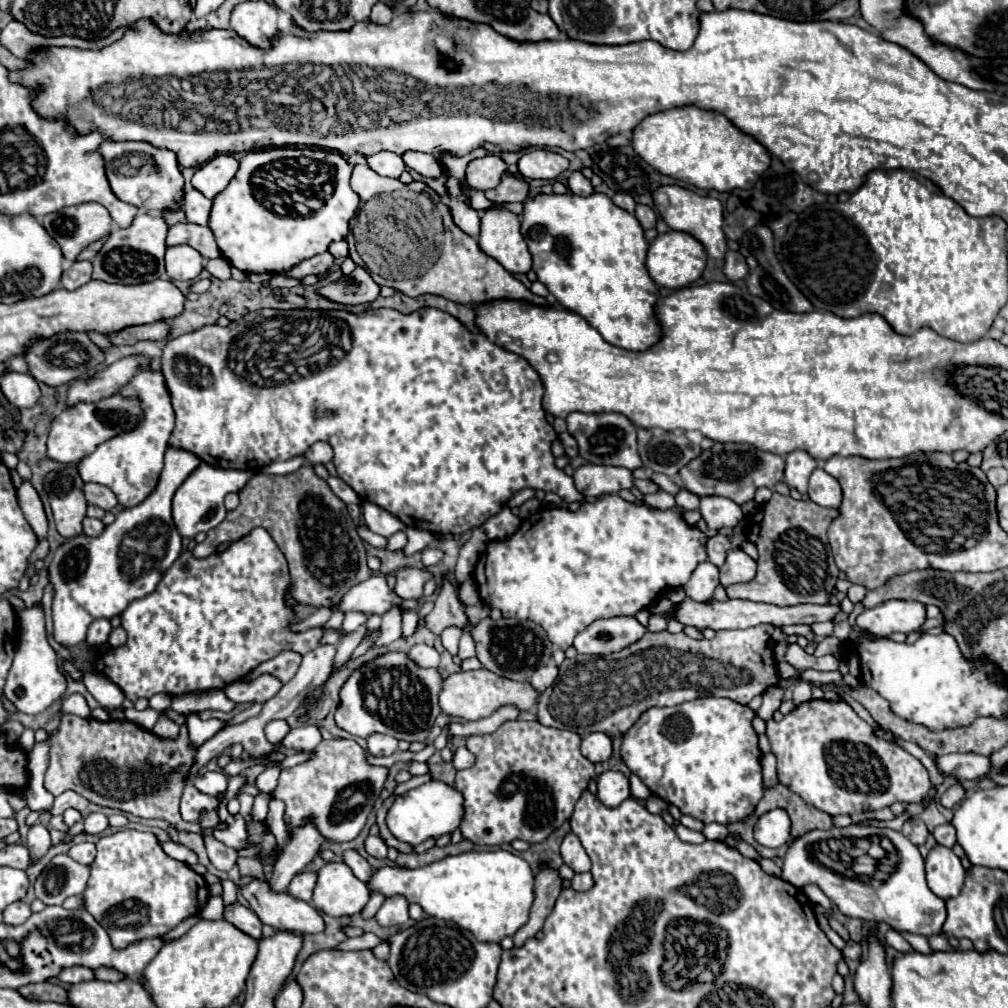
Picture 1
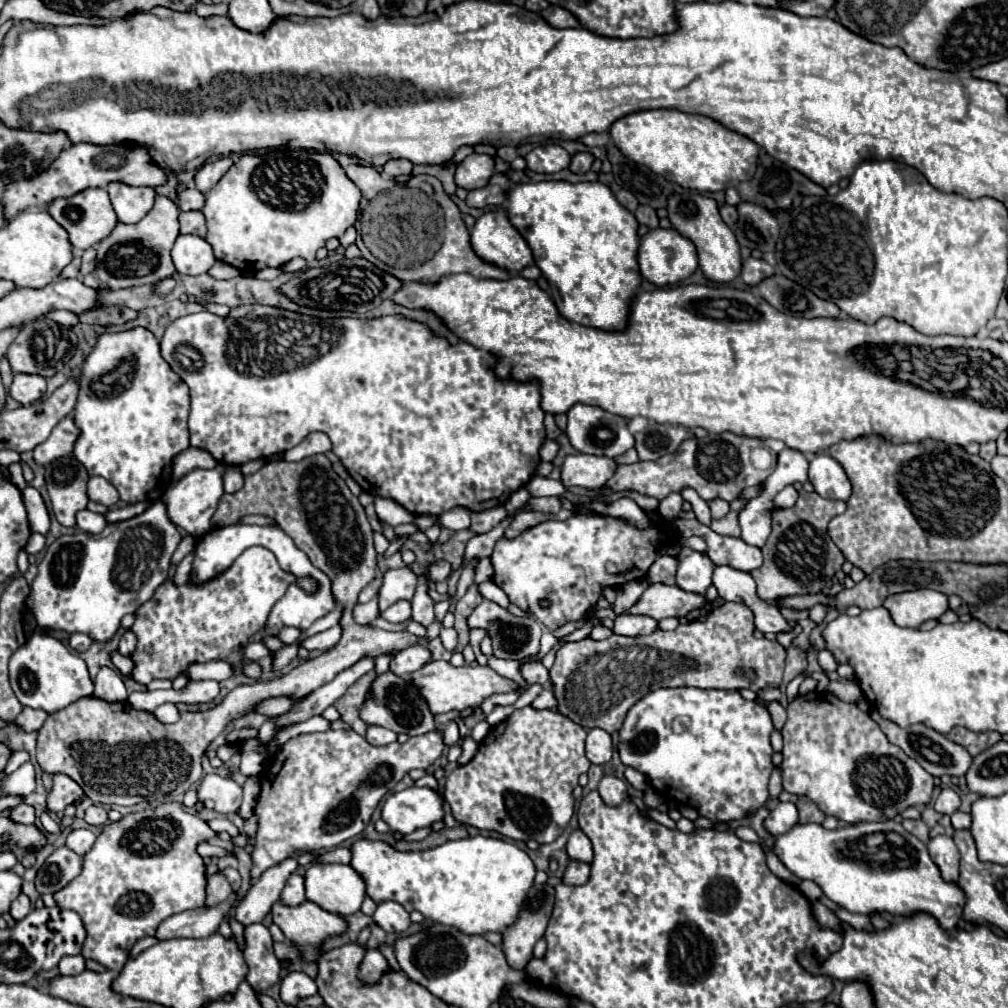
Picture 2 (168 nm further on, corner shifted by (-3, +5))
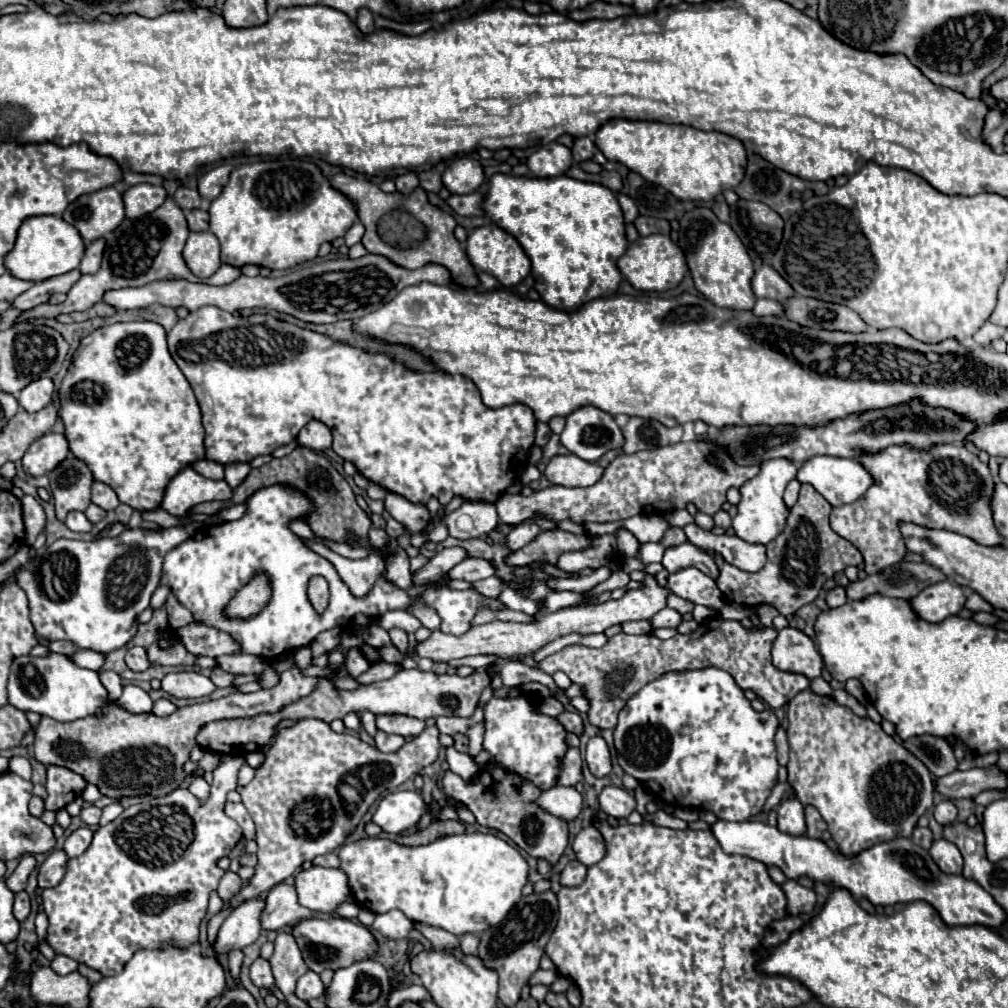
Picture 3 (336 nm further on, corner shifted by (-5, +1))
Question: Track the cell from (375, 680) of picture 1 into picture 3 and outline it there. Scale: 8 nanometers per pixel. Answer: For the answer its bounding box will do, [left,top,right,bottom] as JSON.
[376,714,426,738]

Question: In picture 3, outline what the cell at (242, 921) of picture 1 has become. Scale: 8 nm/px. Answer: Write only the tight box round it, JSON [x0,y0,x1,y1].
[250,958,274,988]

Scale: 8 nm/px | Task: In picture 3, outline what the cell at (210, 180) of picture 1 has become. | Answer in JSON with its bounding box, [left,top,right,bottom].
[198,164,232,200]

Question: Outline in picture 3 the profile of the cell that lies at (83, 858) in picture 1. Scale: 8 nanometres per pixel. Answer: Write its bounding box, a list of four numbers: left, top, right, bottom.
[64,828,94,858]

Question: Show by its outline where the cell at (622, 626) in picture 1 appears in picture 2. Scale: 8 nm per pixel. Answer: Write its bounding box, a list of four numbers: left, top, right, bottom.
[614,616,658,636]

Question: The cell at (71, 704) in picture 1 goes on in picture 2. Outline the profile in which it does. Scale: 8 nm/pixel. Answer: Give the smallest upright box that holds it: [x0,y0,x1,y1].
[12,708,46,732]

